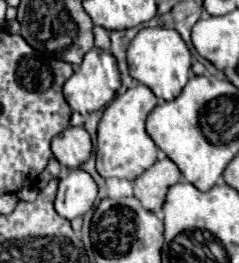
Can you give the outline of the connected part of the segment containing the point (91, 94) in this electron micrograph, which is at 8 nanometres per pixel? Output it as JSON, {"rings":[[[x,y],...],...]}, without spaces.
{"rings":[[[89,50],[81,62],[81,66],[73,72],[73,76],[65,82],[63,86],[63,94],[65,94],[65,100],[67,104],[79,112],[79,114],[91,114],[91,112],[97,112],[101,110],[105,104],[109,104],[117,90],[121,88],[121,76],[119,76],[119,70],[117,70],[117,60],[111,52],[107,50]]]}

